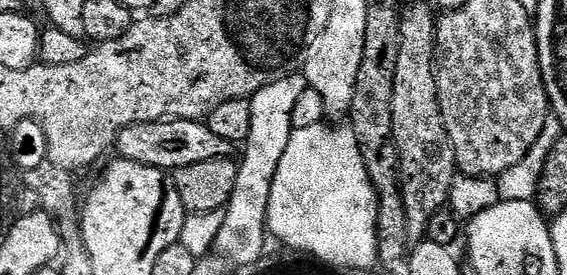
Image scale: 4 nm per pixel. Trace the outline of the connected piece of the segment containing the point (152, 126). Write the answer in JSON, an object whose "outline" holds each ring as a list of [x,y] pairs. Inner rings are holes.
{"outline":[[[165,119],[158,123],[135,123],[120,131],[114,144],[119,158],[135,163],[145,163],[148,167],[158,167],[165,172],[175,172],[178,167],[194,165],[198,161],[219,159],[227,156],[230,145],[208,128],[207,122],[194,119]]]}

